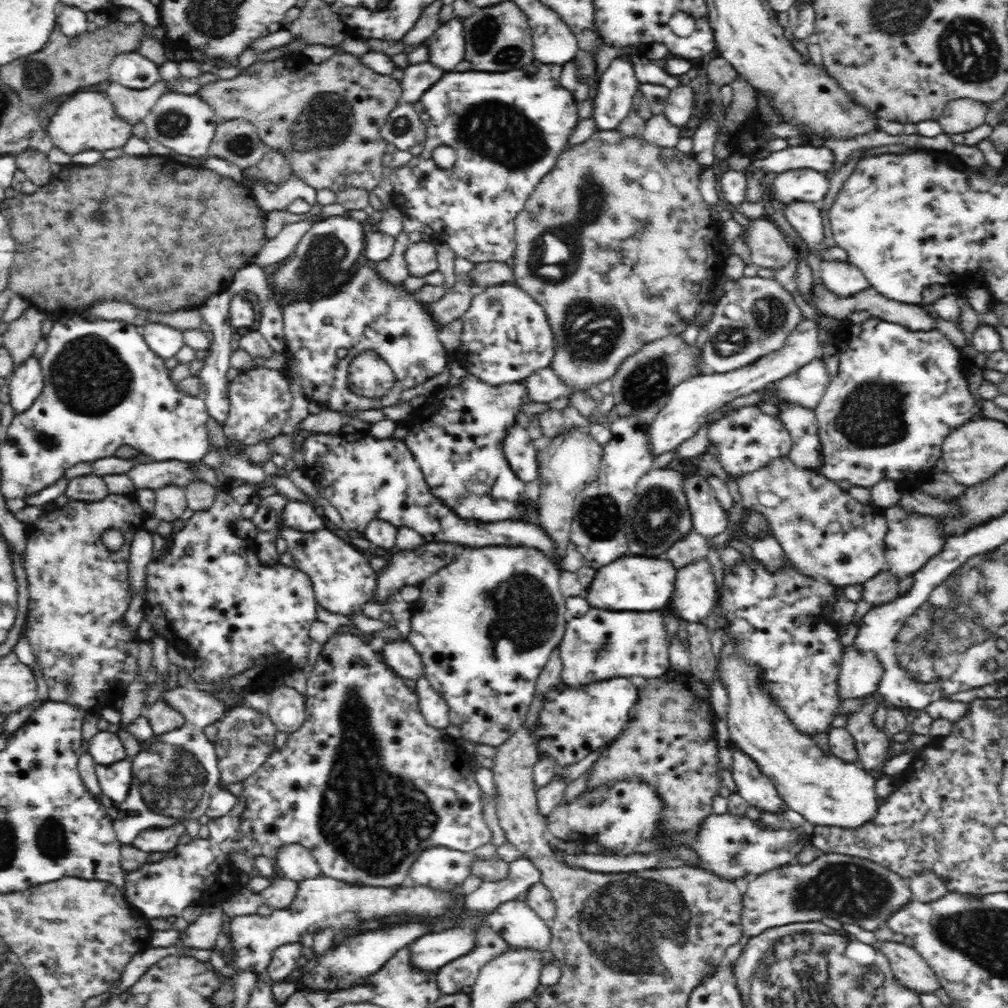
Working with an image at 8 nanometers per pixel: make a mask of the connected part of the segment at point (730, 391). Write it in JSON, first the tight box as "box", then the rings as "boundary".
{"box":[651,320,819,456],"boundary":[[[809,320],[800,323],[788,342],[770,354],[764,355],[754,362],[741,366],[739,369],[726,373],[693,374],[689,379],[674,386],[668,401],[656,419],[651,423],[651,436],[653,450],[657,456],[674,451],[678,444],[692,438],[702,428],[706,417],[716,412],[724,405],[736,400],[738,397],[748,396],[752,392],[760,392],[774,386],[782,378],[791,376],[801,366],[810,362],[815,356],[819,345],[815,324]]]}

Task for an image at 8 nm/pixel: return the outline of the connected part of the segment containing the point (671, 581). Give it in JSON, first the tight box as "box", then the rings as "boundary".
{"box":[586,554,679,612],"boundary":[[[628,554],[603,566],[597,572],[598,576],[594,578],[586,594],[591,605],[604,609],[646,612],[660,611],[664,605],[670,605],[679,567],[666,555],[650,557]]]}

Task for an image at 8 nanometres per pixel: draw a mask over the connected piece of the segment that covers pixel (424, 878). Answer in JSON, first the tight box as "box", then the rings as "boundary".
{"box":[410,846,472,890],"boundary":[[[445,846],[428,847],[410,866],[410,878],[427,886],[452,890],[461,886],[470,871],[472,854],[452,850]]]}

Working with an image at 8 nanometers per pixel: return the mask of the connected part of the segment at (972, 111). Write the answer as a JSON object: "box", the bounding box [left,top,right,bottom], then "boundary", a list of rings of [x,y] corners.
{"box":[939,98,988,133],"boundary":[[[955,98],[948,101],[939,123],[946,133],[970,130],[984,124],[988,104],[972,98]]]}

